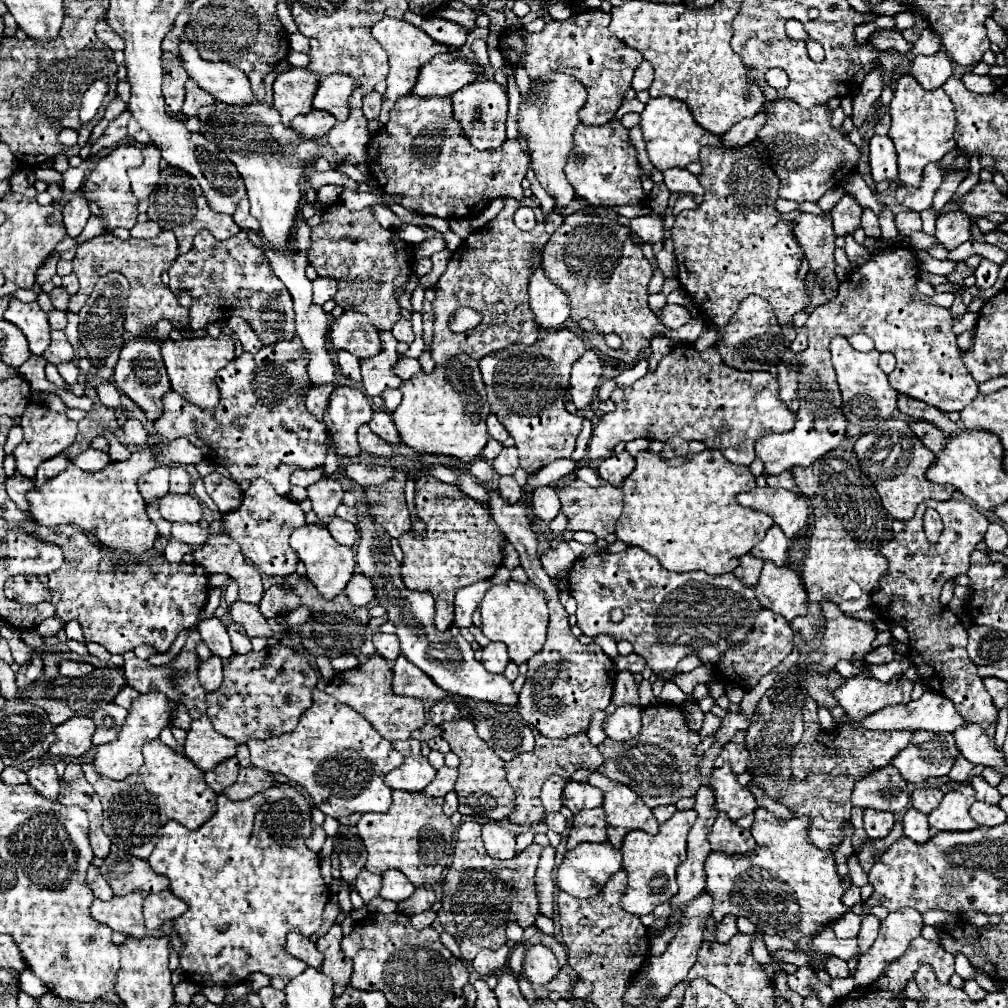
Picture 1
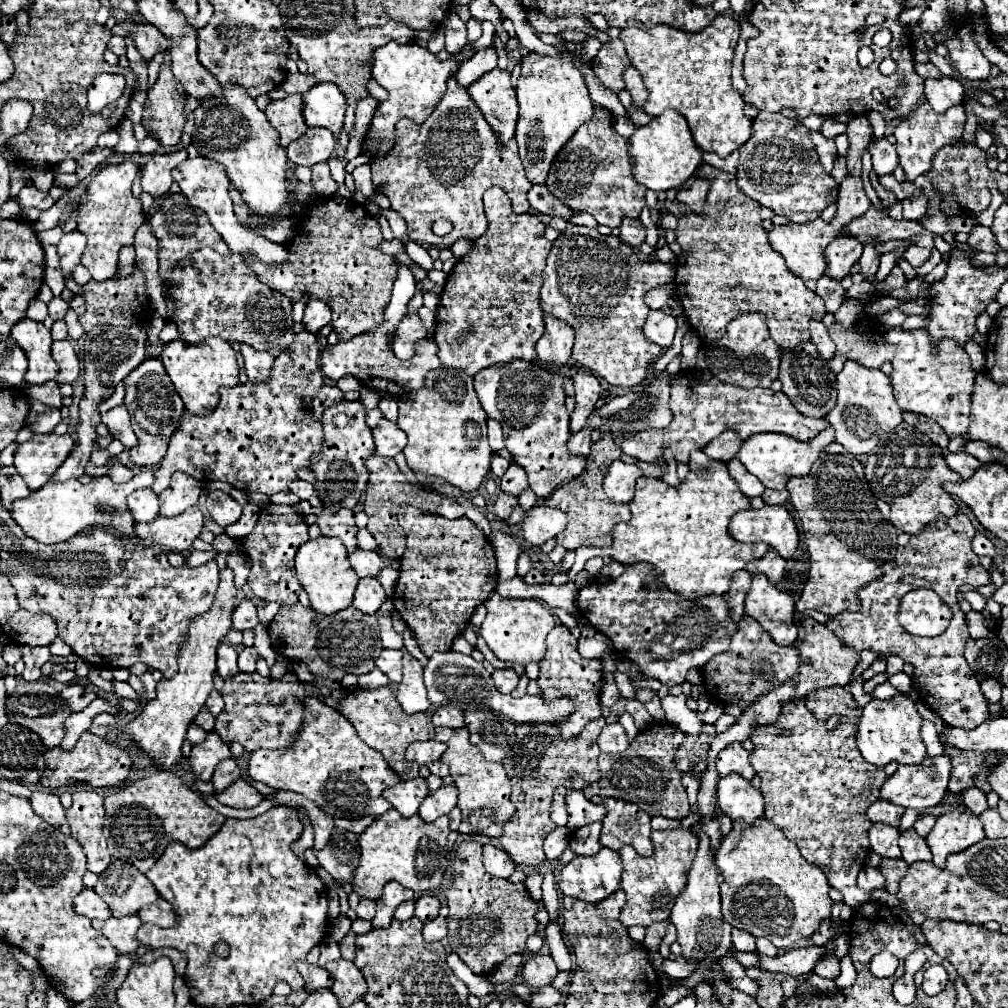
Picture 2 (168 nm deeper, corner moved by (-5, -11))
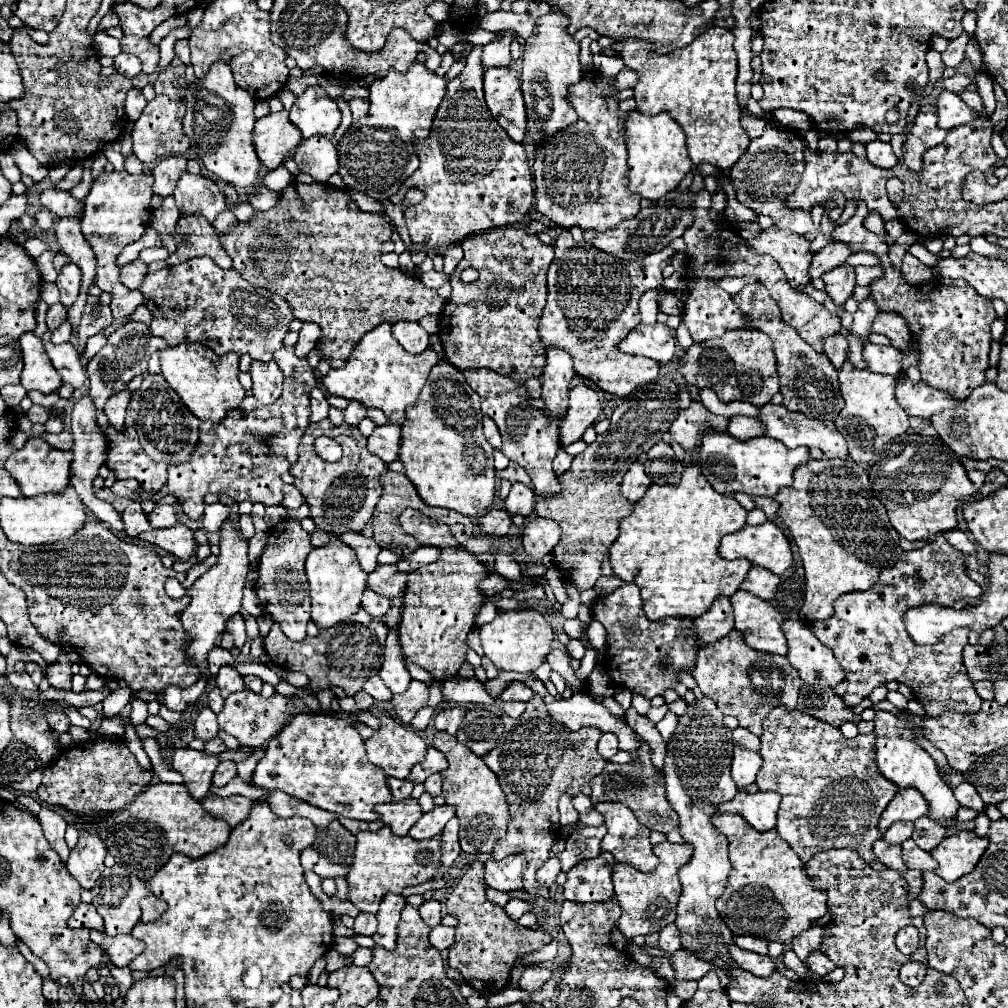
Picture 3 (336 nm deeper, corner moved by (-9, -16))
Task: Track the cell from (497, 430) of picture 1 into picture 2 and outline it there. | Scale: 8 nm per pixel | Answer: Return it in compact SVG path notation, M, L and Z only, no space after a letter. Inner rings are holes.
M487 419L487 427L489 427L489 445L491 445L491 449L493 449L493 451L503 449L505 443L503 443L503 431L501 431L499 421Z

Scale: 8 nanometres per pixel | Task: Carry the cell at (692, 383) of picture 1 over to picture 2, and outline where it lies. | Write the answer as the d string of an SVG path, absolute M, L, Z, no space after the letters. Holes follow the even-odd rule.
M681 371L673 377L671 411L673 411L673 421L667 429L645 429L643 433L635 433L629 439L623 439L619 435L623 421L619 421L617 417L611 417L607 423L615 439L619 439L617 445L623 449L623 453L633 455L641 461L657 463L663 471L669 471L667 461L663 457L663 449L671 449L677 463L687 463L689 453L693 449L705 449L725 429L735 429L741 435L741 439L769 431L769 433L789 435L797 441L809 441L817 433L829 427L825 419L813 419L813 417L801 415L783 391L771 391L771 389L761 389L761 387L741 389L741 387L721 383L715 377L703 385L699 383L695 371Z

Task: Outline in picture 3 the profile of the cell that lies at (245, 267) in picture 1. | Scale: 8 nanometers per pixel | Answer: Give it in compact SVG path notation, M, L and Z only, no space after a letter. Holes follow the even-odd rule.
M209 256L153 272L145 276L139 290L145 296L145 306L153 314L151 332L155 336L163 336L169 346L201 342L219 356L235 352L269 362L273 352L283 346L289 324L295 320L289 304L281 296L253 286L233 268L217 268Z

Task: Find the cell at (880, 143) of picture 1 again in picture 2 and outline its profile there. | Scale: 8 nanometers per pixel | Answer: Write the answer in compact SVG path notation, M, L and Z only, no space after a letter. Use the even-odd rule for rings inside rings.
M873 139L867 149L869 149L869 153L871 153L873 169L877 171L877 175L893 173L893 169L895 169L897 163L899 163L899 159L897 159L895 147L893 147L887 139Z

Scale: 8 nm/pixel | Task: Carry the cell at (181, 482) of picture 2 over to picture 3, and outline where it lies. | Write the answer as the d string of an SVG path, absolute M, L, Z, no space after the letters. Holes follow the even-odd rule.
M163 504L149 514L149 522L153 528L169 528L177 524L177 514L171 504Z

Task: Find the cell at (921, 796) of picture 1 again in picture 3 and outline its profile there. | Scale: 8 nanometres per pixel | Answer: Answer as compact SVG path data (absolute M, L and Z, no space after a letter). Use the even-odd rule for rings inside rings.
M927 816L915 822L915 832L913 832L913 840L919 844L919 848L931 852L943 838L947 836L947 830L937 824L935 820L929 820Z

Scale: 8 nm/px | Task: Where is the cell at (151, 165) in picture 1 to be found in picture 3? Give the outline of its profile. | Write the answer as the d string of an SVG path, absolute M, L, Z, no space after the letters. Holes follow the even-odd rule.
M171 156L171 158L161 160L153 168L153 178L155 178L153 192L159 196L171 196L177 180L185 172L185 164L187 164L185 156Z

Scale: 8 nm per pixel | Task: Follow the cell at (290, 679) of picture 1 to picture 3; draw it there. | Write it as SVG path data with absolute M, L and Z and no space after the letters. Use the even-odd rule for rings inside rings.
M245 688L241 692L229 694L223 710L219 712L219 726L227 734L235 736L241 742L241 746L261 748L267 744L269 738L277 736L289 724L293 710L295 710L295 704L293 704L293 698L289 698L289 696L275 692L271 698L263 698L261 694Z

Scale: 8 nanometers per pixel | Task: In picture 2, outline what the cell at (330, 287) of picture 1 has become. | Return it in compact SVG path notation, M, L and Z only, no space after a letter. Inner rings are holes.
M309 301L305 307L305 315L303 315L301 323L305 323L305 327L307 327L305 331L317 333L321 327L331 323L331 313L321 301Z

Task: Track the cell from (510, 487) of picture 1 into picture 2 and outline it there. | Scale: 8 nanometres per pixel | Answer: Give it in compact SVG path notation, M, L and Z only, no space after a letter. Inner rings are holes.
M499 493L497 499L495 499L495 503L493 503L493 513L495 513L495 517L499 521L505 521L511 515L511 511L515 509L515 505L517 505L517 499L513 499L511 495Z

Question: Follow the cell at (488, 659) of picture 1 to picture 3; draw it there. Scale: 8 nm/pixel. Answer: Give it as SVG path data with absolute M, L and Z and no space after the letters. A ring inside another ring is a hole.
M511 682L503 692L501 692L501 700L503 702L509 702L509 700L523 700L523 702L527 702L529 698L533 696L533 690L527 686L527 684L523 684L523 682Z

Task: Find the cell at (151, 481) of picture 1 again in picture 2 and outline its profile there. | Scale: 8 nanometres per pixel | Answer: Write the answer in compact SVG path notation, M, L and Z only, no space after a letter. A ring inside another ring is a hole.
M137 489L127 499L127 509L135 521L153 521L159 515L159 499L151 489Z

